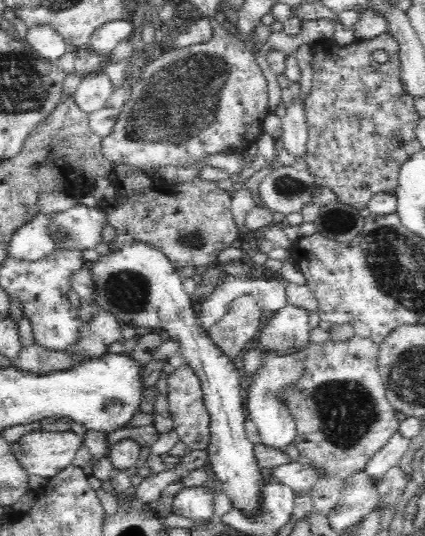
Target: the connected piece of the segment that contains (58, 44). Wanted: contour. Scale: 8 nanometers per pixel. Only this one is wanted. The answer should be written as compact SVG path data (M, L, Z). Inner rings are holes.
M50 26L28 28L23 40L31 47L31 53L40 59L55 62L65 52L64 38Z

